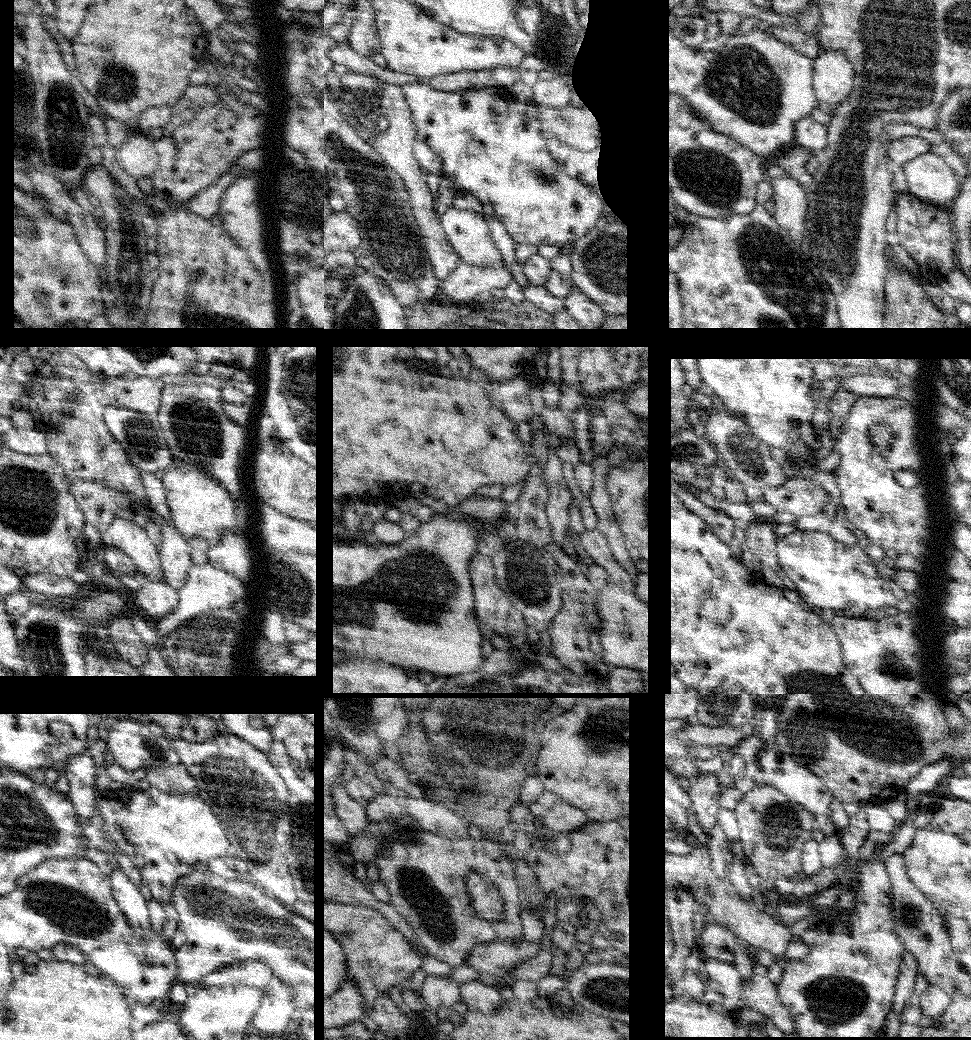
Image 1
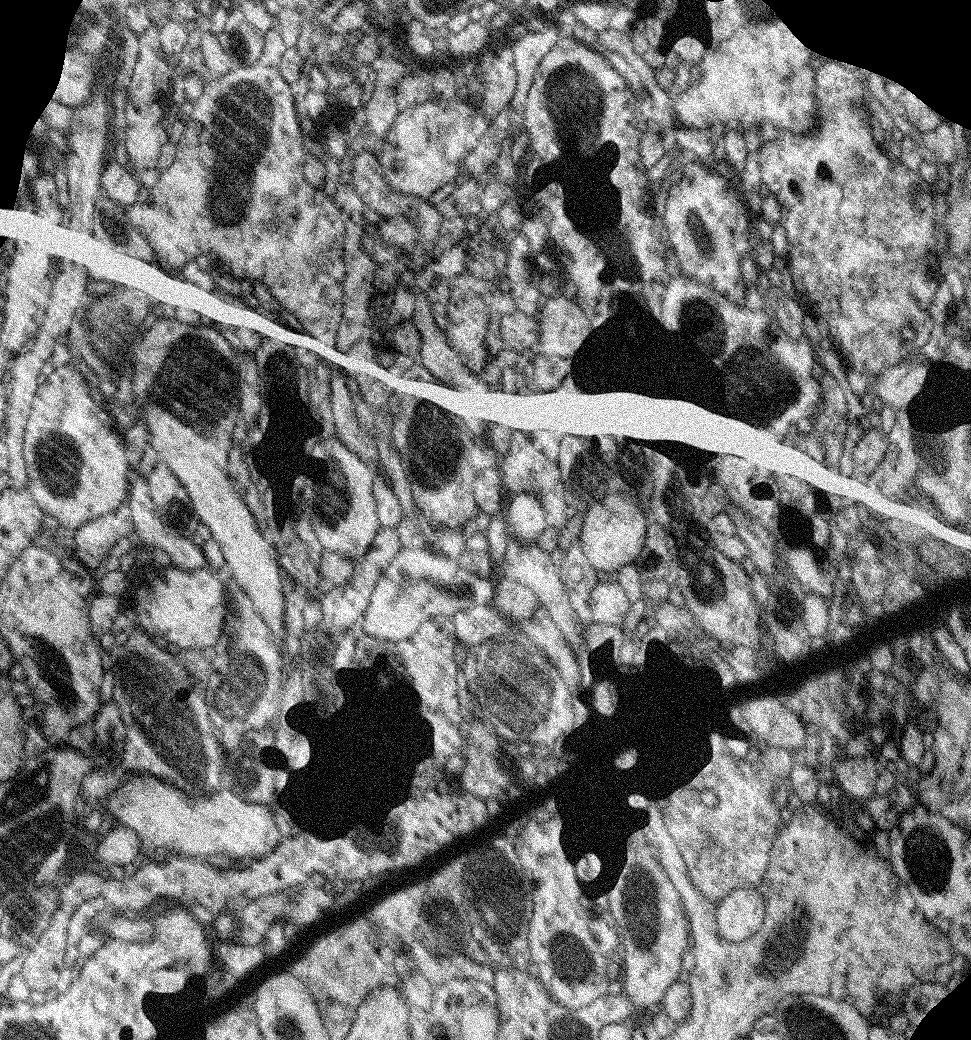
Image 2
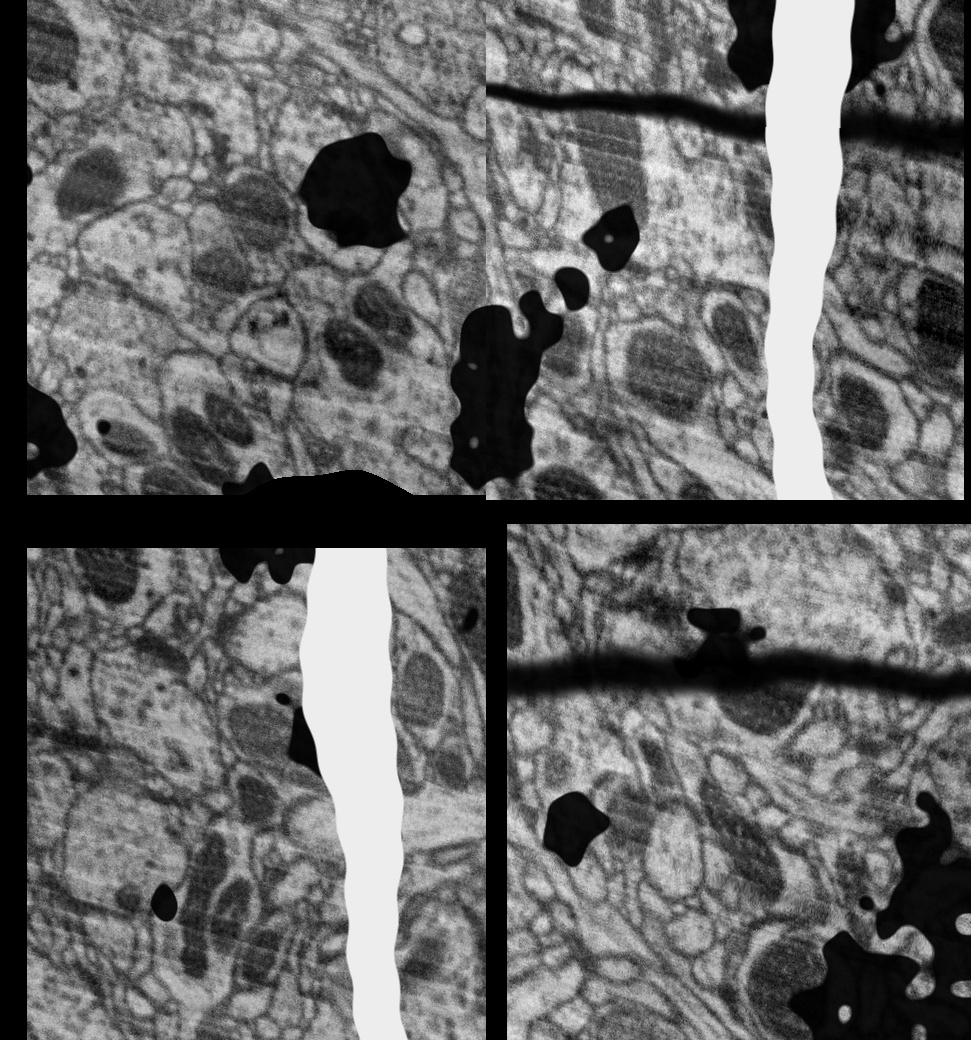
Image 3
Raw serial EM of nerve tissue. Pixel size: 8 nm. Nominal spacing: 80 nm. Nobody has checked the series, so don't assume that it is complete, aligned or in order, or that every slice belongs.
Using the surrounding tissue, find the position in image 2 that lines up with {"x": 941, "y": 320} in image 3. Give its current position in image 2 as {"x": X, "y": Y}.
{"x": 432, "y": 440}

